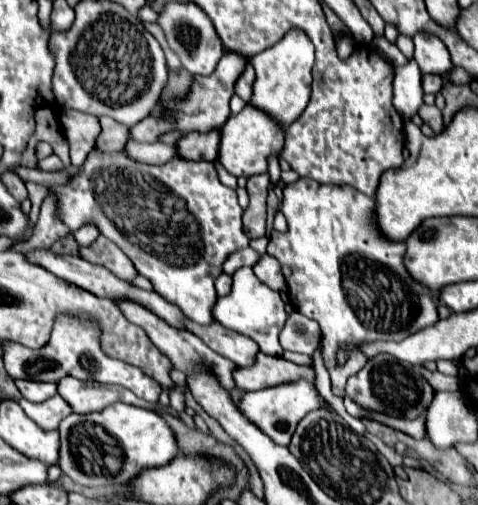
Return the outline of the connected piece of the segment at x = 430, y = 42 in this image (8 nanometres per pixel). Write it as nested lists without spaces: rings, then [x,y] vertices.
[[[417,33],[413,37],[413,43],[415,43],[415,61],[421,73],[447,75],[453,69],[449,51],[437,37],[431,37],[427,33]]]

